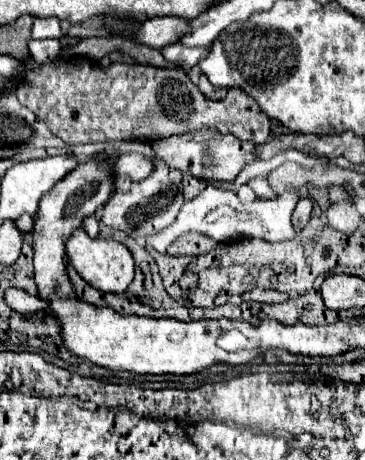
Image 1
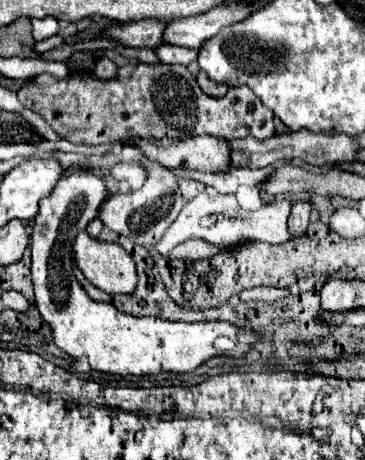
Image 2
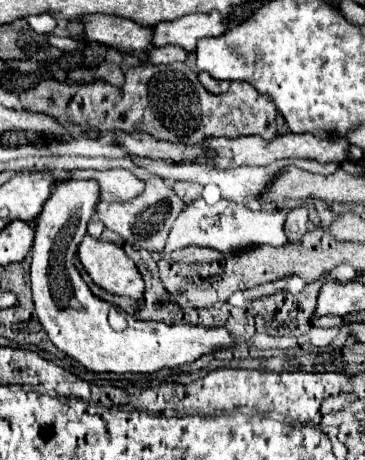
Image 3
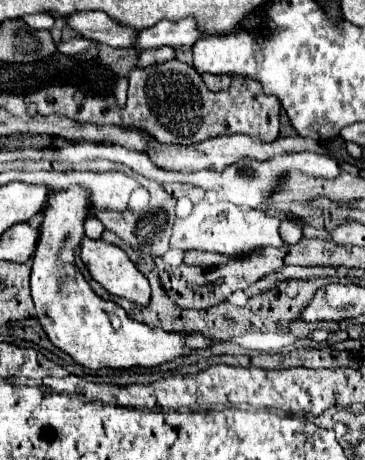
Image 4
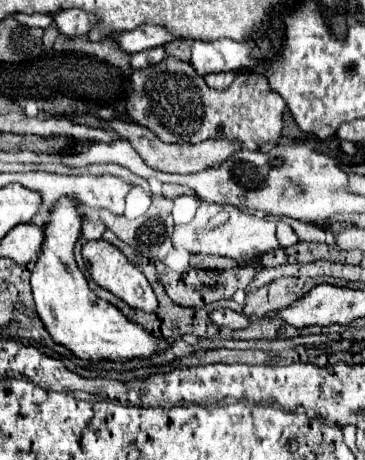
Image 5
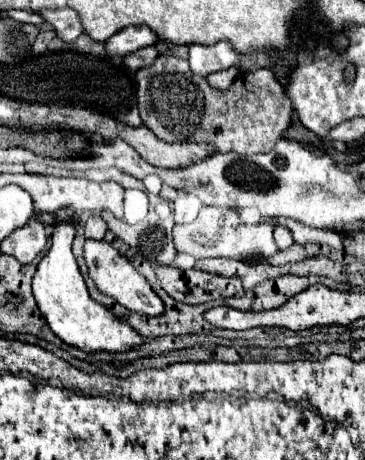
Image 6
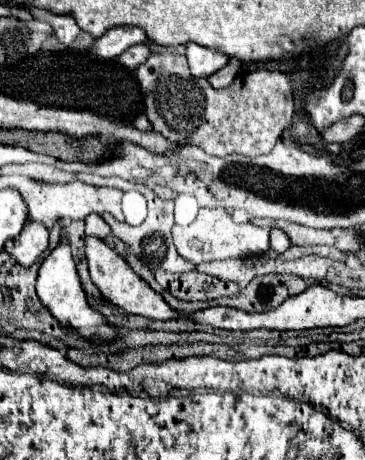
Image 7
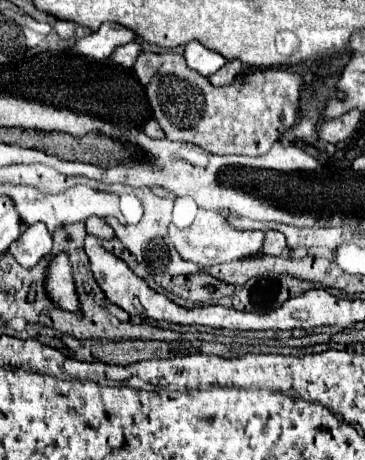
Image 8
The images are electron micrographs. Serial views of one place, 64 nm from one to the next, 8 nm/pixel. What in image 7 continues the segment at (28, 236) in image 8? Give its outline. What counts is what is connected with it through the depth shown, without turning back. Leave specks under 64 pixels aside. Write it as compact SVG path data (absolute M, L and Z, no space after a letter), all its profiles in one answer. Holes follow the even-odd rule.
M26 222L26 228L20 232L20 236L16 236L16 240L8 240L4 250L22 266L32 266L36 258L48 250L48 228L40 222Z

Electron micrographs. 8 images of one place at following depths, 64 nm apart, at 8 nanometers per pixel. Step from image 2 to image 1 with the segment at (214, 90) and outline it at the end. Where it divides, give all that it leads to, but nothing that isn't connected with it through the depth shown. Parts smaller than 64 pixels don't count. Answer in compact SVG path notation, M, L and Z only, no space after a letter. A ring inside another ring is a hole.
M204 74L200 76L198 88L202 90L202 94L204 94L208 100L222 100L222 98L226 96L226 92L228 92L226 88L216 88L216 86L212 86Z

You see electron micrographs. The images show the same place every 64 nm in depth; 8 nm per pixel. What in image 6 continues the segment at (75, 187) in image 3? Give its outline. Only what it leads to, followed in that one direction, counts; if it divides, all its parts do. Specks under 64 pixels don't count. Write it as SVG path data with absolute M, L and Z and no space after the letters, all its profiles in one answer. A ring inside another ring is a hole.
M62 218L58 220L52 230L50 238L52 244L46 252L46 256L40 260L34 278L32 278L32 290L36 304L48 322L50 330L68 346L76 346L82 352L94 354L94 352L128 352L144 344L144 338L130 328L126 322L122 322L114 312L100 302L92 300L86 288L86 282L78 270L78 264L72 254L72 240L76 234L76 220L74 218Z

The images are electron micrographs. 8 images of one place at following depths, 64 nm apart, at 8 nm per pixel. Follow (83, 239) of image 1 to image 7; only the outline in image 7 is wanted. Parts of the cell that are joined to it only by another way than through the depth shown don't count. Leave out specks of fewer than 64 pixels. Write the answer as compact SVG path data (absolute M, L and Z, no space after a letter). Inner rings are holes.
M94 236L86 238L86 260L88 260L90 278L98 286L102 296L108 298L112 304L120 306L122 310L126 310L128 314L140 314L140 316L154 318L154 320L168 320L176 316L176 312L172 312L172 308L164 302L164 298L158 292L154 292L148 286L148 282L142 280L130 268L130 264L122 256L118 256L110 246L106 246L100 238L94 238Z

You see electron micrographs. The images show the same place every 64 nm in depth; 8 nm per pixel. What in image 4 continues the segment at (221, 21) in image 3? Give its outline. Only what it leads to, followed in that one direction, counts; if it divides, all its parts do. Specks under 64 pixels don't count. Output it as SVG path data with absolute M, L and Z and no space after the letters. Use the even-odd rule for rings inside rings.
M184 18L178 22L162 20L154 24L152 28L140 30L136 36L136 48L160 48L160 46L190 46L202 38L202 30L198 28L194 18Z

